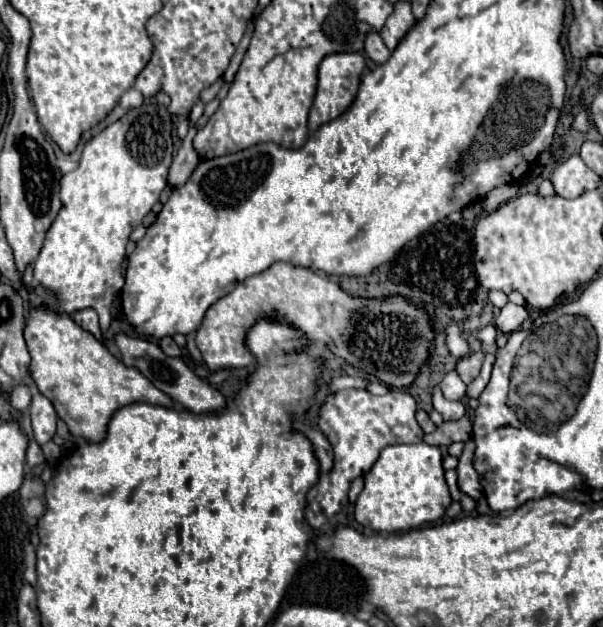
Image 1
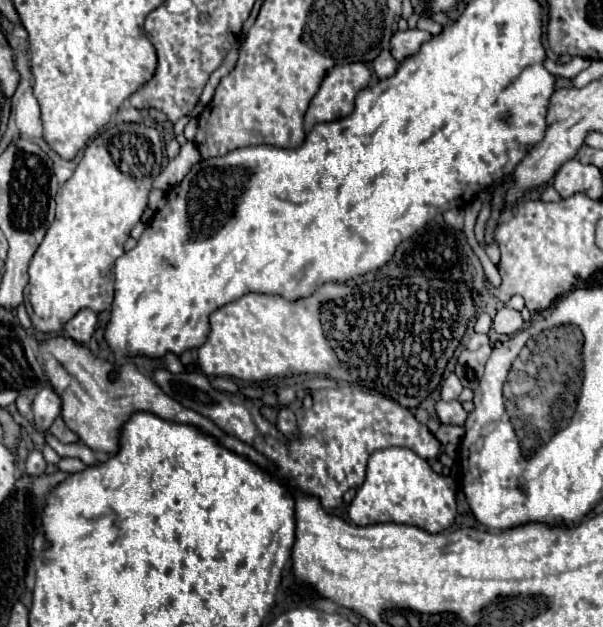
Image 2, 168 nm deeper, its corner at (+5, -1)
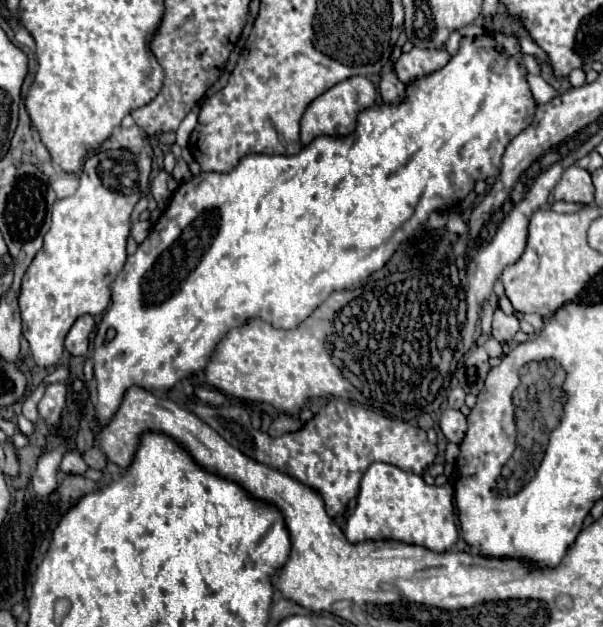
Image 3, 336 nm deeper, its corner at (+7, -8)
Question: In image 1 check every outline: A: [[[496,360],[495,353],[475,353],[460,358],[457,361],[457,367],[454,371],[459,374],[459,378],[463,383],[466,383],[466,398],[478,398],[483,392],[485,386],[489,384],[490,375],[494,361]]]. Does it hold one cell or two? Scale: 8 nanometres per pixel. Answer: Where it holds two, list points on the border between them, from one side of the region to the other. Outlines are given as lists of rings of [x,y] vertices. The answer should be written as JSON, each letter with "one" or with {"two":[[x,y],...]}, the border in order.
{"A":{"two":[[485,353],[478,375],[466,385]]}}

